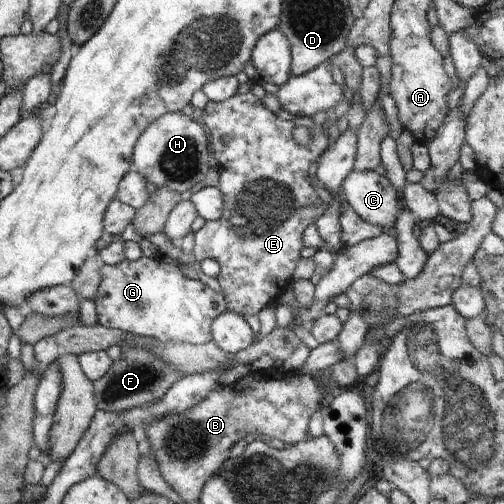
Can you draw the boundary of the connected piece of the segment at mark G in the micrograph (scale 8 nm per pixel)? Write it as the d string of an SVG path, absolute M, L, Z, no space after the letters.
M143 256L141 260L125 259L115 266L102 264L103 280L94 302L98 316L97 322L112 329L121 329L127 334L146 336L161 342L179 341L189 344L205 344L213 339L213 322L225 310L225 298L215 294L211 287L203 286L199 279L188 277L179 264L164 262L161 256Z

